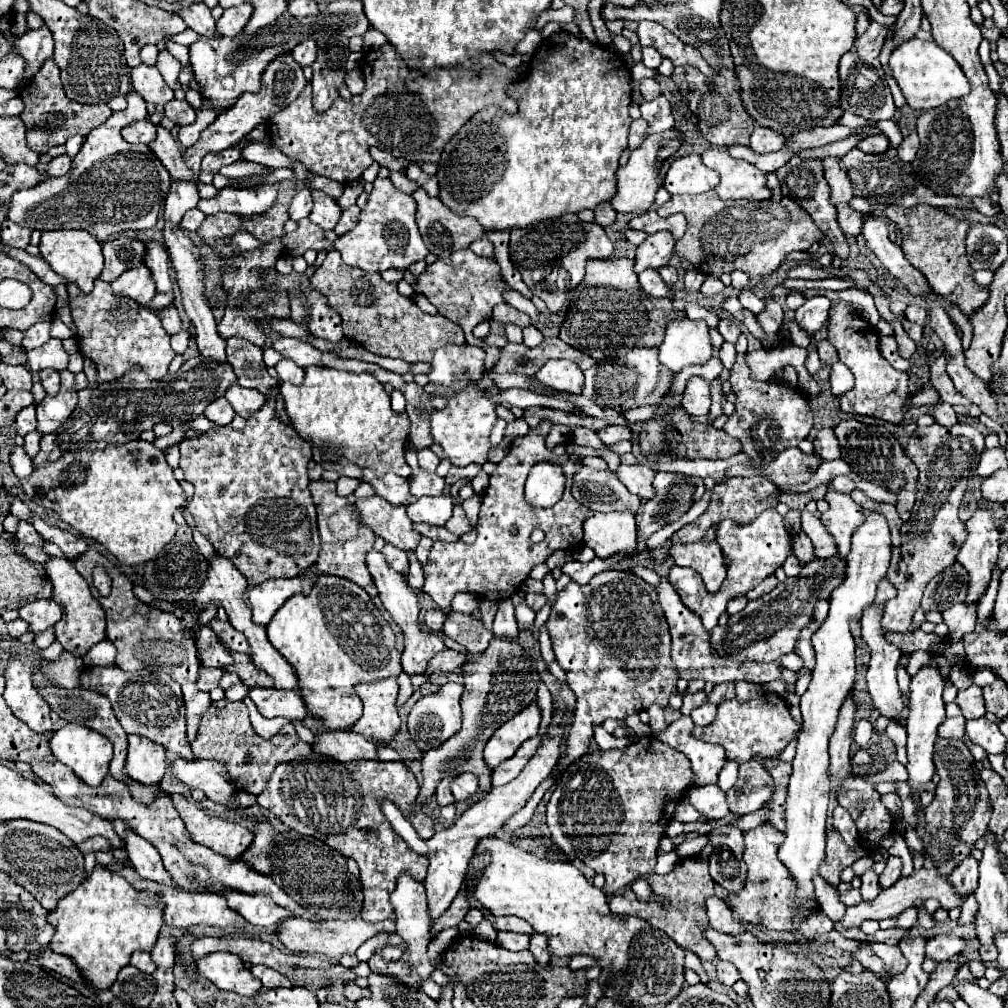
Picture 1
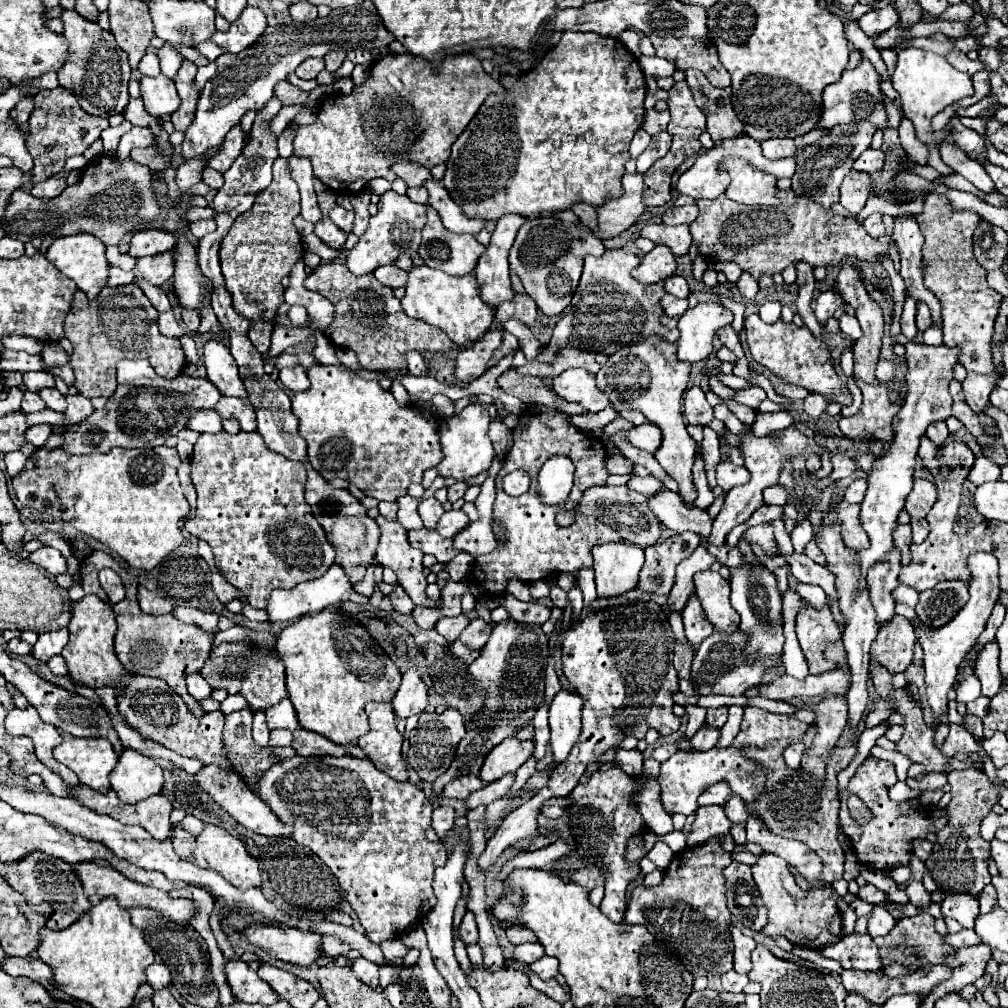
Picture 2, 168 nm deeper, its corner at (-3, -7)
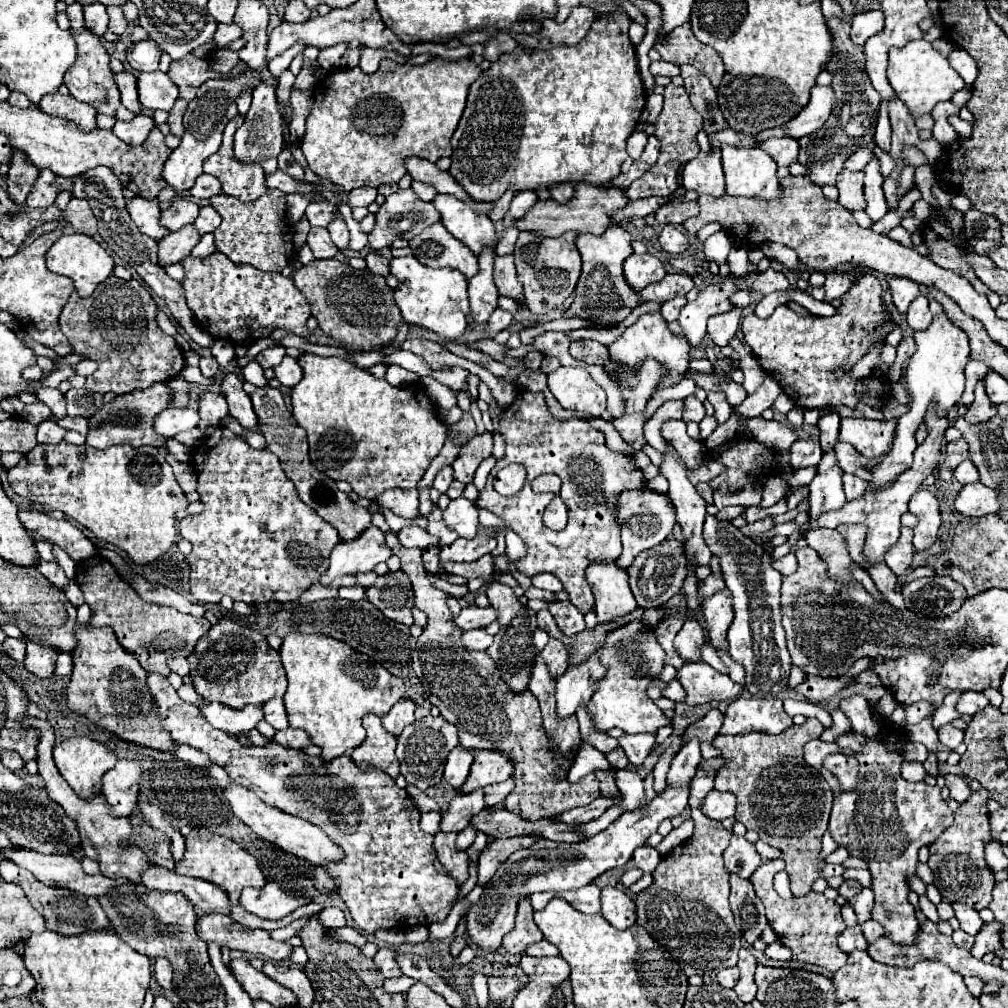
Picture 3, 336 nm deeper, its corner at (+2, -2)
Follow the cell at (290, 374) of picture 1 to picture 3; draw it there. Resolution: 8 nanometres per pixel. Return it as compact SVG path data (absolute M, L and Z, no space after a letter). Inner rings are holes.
M285 355L283 361L273 367L273 371L275 371L275 377L281 381L283 387L295 387L303 377L303 371L299 369L297 361L289 355Z

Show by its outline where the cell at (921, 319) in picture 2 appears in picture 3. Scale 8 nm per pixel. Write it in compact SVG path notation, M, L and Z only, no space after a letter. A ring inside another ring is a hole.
M919 295L907 309L907 323L915 331L923 331L931 325L931 311L929 311L929 301L925 295Z

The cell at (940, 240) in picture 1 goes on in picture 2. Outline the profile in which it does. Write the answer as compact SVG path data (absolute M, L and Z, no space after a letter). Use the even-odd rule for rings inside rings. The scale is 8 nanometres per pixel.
M932 194L924 200L922 214L914 214L920 232L924 234L924 286L940 298L942 304L942 330L944 344L960 350L960 364L966 370L992 374L992 322L998 314L1002 296L986 284L986 270L976 262L972 254L972 234L980 222L978 214L970 210L954 212L944 196Z

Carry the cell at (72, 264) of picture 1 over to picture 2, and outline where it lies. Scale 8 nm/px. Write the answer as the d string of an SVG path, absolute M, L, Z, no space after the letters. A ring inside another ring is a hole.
M92 234L56 238L46 258L70 280L76 282L88 298L96 298L108 280L108 260L104 246Z

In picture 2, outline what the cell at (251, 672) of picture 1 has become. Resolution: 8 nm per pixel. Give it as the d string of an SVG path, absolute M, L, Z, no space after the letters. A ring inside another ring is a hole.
M234 642L234 644L220 644L216 648L212 648L208 662L202 668L202 678L212 686L212 688L224 688L228 690L228 694L242 694L246 698L246 702L258 710L266 710L272 704L278 704L282 698L288 696L286 690L286 678L284 678L284 664L278 660L278 656L268 656L264 658L264 654L260 654L258 650L252 650L252 646L248 646L248 642Z

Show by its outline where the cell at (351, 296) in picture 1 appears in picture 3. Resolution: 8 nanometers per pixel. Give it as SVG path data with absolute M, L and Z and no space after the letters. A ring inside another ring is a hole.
M315 259L295 271L293 281L307 297L311 313L325 335L347 343L353 351L373 351L375 347L385 347L395 341L403 317L385 277L373 275L369 269L357 271L337 259Z

